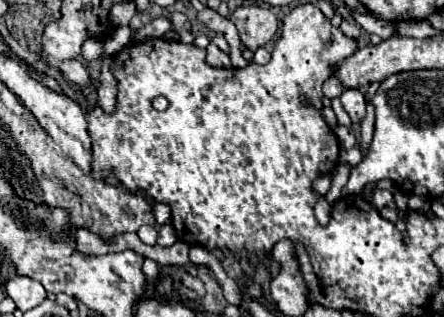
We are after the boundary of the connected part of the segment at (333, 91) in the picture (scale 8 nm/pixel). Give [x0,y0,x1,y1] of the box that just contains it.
[323,77,343,99]

